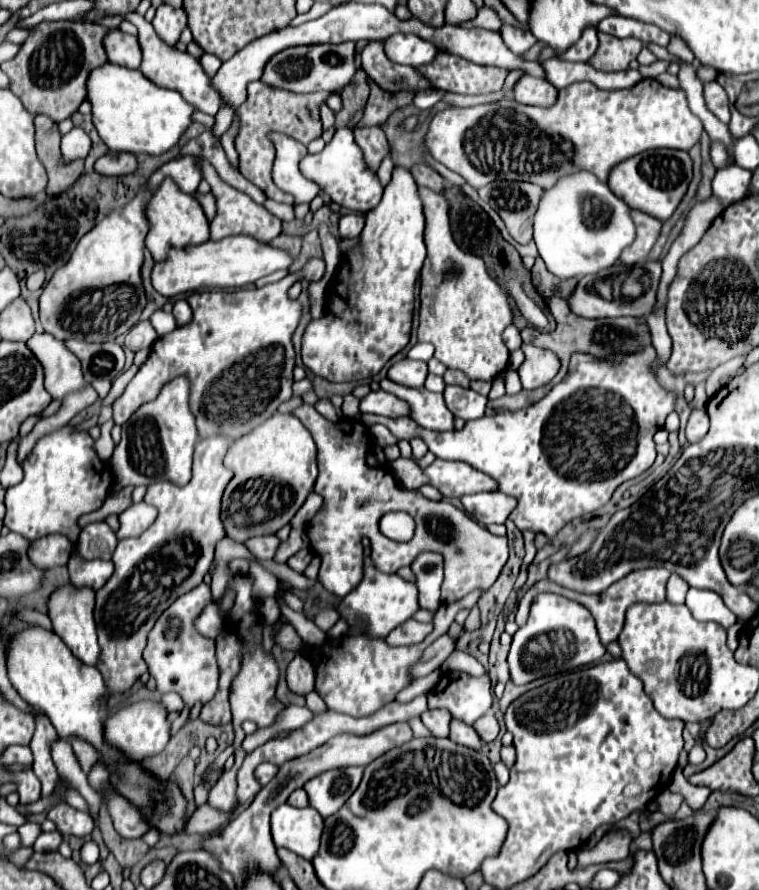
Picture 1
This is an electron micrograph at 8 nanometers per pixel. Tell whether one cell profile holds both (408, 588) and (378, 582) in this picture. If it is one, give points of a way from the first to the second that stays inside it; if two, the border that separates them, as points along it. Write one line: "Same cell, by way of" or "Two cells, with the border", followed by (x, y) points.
Same cell, by way of (393, 589)

